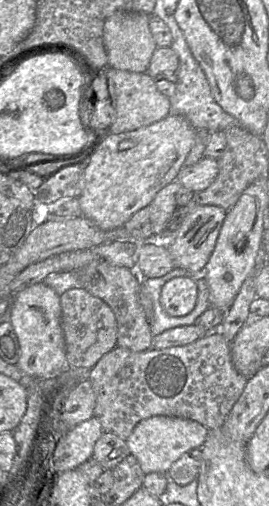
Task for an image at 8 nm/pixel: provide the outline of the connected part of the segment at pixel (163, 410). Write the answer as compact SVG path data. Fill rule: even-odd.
M214 330L193 343L165 349L150 348L134 352L126 347L115 346L91 368L89 380L96 399L93 416L100 421L104 432L112 432L126 440L138 422L155 415L187 418L201 423L207 429L219 429L249 379L239 374L233 366L231 342L219 330Z

